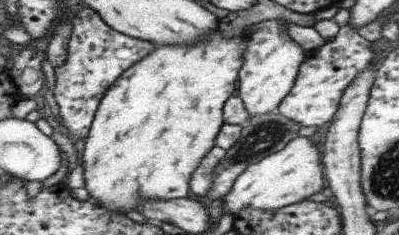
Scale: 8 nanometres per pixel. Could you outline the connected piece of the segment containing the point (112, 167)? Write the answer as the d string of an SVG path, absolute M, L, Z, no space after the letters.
M219 25L218 30L214 30L214 33L210 33L204 41L200 41L196 45L156 44L156 49L154 49L153 53L150 53L150 56L144 57L142 61L138 61L136 65L126 69L126 72L114 83L113 87L108 89L108 92L102 98L89 136L85 139L81 165L84 169L85 189L89 192L90 200L95 205L104 207L104 209L108 209L108 211L116 215L116 213L128 213L128 209L138 210L138 205L142 203L140 199L157 198L166 201L166 199L186 198L190 195L190 181L192 181L194 171L200 167L202 161L209 155L208 153L218 146L216 145L217 137L225 124L226 101L236 91L236 81L240 80L241 69L244 66L244 60L246 60L246 57L244 57L246 46L248 46L246 37L228 39L228 37L224 37Z

